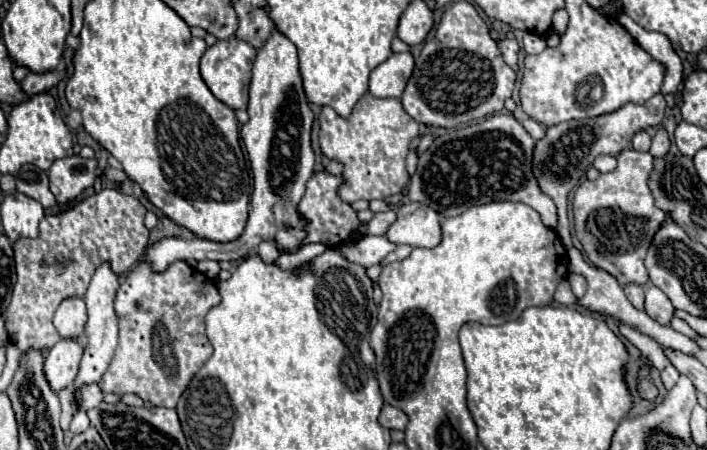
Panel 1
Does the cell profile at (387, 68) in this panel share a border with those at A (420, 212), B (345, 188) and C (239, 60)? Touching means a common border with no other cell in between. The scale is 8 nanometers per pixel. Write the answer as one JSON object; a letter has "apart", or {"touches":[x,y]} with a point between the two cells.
{"A":"apart","B":{"touches":[382,97]},"C":"apart"}

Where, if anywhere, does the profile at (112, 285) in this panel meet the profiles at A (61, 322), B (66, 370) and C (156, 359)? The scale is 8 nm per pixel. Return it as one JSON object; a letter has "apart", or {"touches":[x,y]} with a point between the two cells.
{"A":{"touches":[87,317]},"B":{"touches":[79,362]},"C":{"touches":[117,330]}}

